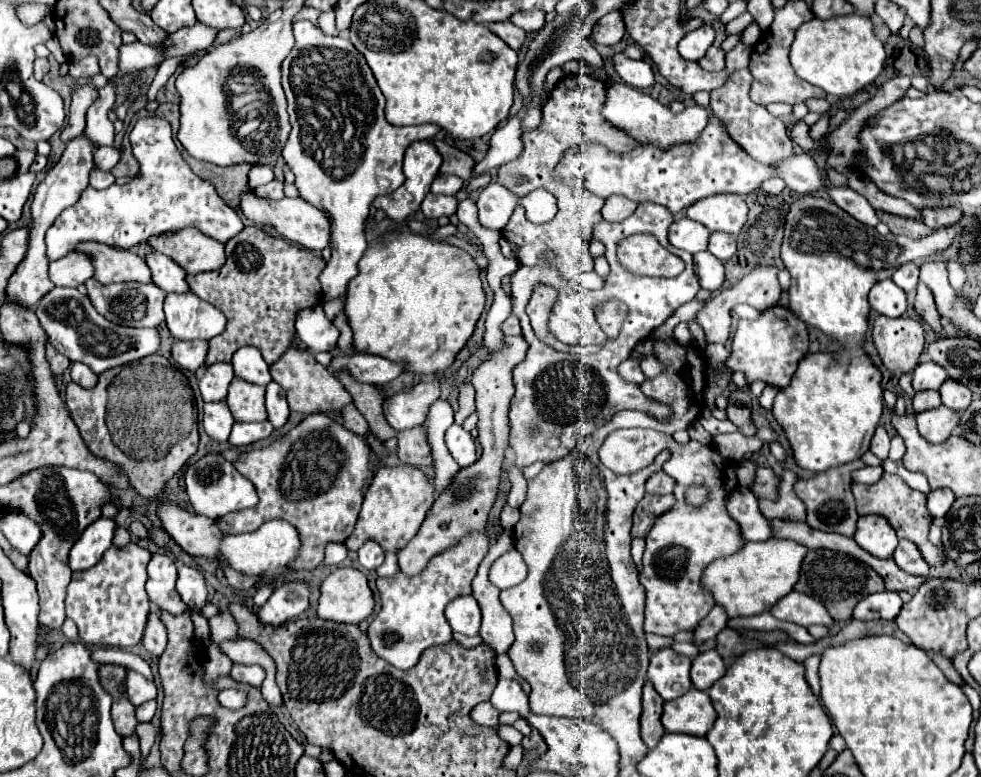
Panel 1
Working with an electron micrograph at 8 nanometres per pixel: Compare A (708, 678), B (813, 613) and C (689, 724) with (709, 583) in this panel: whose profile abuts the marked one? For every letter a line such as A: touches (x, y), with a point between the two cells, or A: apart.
A: apart
B: touches (779, 600)
C: apart

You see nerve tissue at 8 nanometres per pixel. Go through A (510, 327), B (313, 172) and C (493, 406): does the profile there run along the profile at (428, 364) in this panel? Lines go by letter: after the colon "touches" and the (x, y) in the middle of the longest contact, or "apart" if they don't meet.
A: apart
B: touches (358, 270)
C: apart

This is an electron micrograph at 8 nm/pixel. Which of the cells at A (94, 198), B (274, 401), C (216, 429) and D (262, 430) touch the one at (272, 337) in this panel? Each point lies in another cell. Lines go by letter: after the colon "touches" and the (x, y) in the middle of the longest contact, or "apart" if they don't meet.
A: touches (235, 234)
B: apart
C: apart
D: apart

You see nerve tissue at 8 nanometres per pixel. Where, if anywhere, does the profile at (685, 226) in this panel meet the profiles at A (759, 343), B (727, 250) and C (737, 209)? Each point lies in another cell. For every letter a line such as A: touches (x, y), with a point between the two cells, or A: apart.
A: apart
B: touches (708, 240)
C: touches (699, 222)

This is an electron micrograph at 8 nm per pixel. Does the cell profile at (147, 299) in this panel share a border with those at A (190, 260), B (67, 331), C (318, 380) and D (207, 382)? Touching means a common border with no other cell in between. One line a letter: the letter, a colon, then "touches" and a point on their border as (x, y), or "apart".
A: apart
B: touches (115, 322)
C: apart
D: apart

